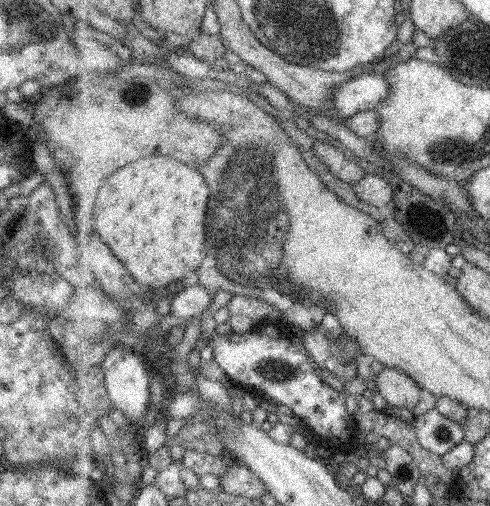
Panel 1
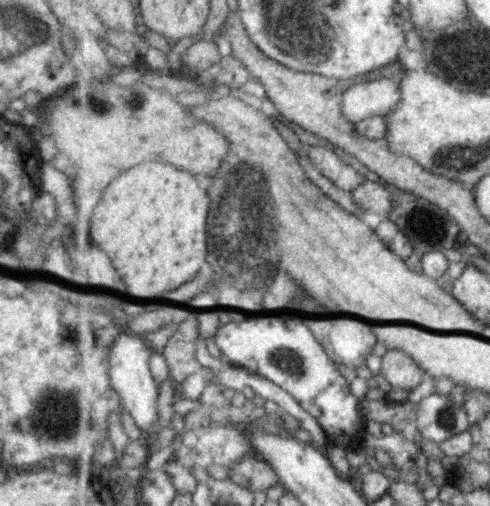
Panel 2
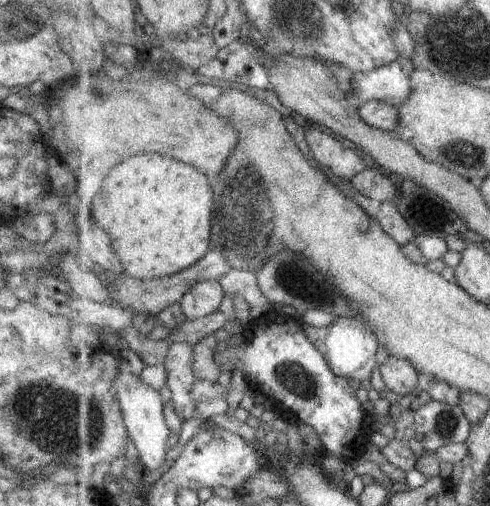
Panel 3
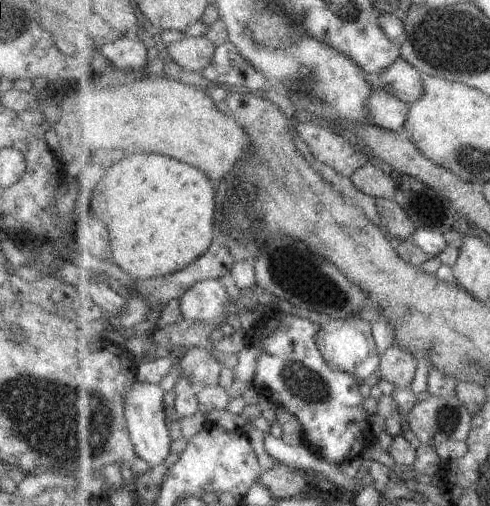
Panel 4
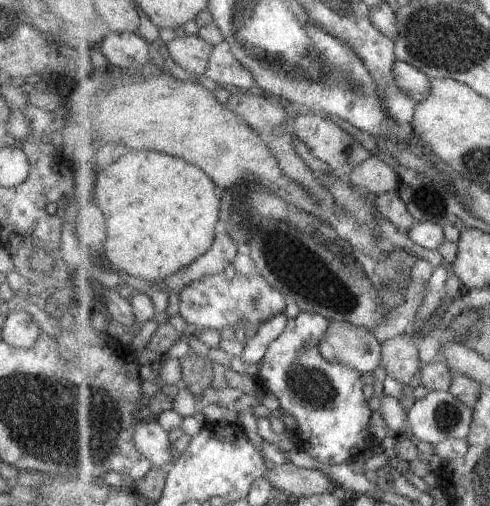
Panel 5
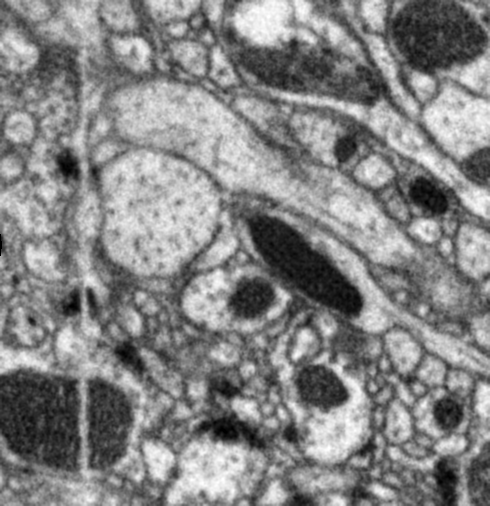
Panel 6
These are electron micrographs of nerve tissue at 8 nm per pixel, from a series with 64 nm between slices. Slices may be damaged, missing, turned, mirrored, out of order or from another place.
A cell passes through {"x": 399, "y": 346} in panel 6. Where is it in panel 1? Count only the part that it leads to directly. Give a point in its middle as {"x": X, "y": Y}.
{"x": 395, "y": 387}

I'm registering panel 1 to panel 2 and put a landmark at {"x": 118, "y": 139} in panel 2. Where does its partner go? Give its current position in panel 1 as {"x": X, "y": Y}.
{"x": 119, "y": 131}

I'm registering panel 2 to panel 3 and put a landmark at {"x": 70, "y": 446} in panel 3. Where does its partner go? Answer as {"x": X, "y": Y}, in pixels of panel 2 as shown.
{"x": 71, "y": 440}

